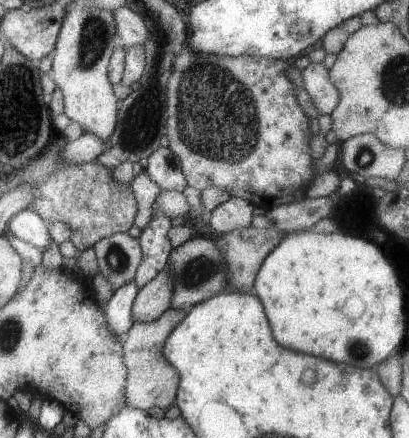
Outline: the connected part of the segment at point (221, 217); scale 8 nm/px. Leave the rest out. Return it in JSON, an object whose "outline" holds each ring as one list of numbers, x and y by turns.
{"outline":[[231,196,228,201,207,215,208,224,218,234,226,234,234,229,245,229,251,225,254,207,255,204,246,199]]}

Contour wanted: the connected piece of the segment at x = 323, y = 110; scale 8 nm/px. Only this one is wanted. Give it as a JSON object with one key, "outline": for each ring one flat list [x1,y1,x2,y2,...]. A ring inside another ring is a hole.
{"outline":[[323,62,310,63,302,72,304,88,311,94,319,114,331,114,341,100,341,93,330,80]]}

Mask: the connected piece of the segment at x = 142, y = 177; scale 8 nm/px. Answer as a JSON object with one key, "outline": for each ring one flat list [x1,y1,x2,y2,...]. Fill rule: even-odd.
{"outline":[[144,171,138,174,131,184,132,193,136,198,136,216,134,216,134,225,140,230,150,222,153,203,160,194,160,188,154,182,148,172]]}

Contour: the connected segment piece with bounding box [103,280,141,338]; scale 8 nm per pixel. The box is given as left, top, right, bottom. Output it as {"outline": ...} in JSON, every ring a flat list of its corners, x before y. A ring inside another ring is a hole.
{"outline":[[136,281,127,282,115,290,108,304,103,306,108,326,118,338,124,337,133,325,132,307,140,289]]}

